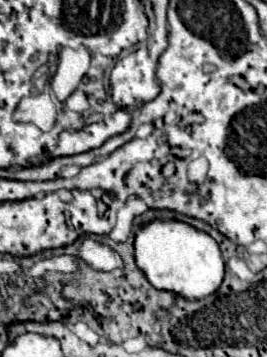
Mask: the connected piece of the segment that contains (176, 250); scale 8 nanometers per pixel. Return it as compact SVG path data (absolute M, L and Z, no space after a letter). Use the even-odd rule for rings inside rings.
M152 220L144 224L134 238L134 256L138 268L154 288L178 292L178 296L186 296L188 300L200 300L216 292L224 278L224 260L216 240L178 220Z

